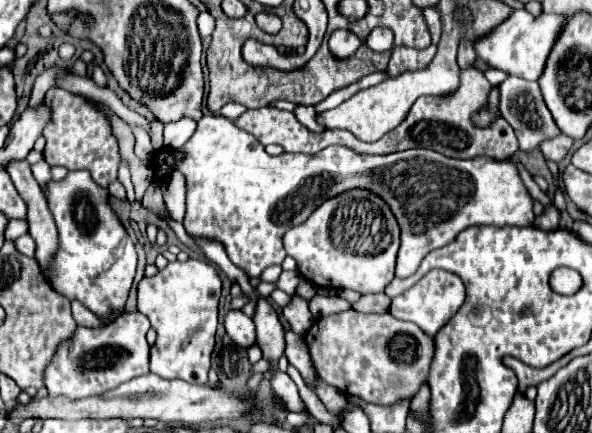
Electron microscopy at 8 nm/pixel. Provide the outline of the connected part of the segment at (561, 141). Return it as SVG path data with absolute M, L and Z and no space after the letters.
M559 134L559 136L555 136L555 138L543 140L543 142L541 142L541 152L543 152L543 156L545 156L547 160L549 160L549 158L561 160L561 158L565 158L565 154L569 152L571 144L573 144L573 138L565 136L565 134Z

